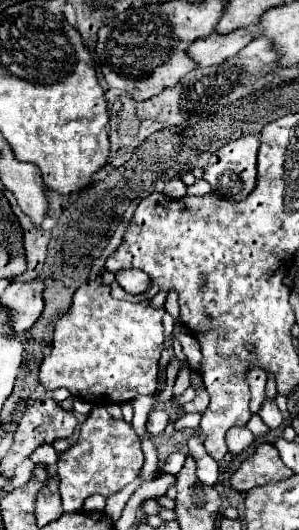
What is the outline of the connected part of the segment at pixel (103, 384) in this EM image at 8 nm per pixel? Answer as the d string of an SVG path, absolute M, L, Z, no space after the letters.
M88 282L80 286L74 294L70 310L56 322L52 352L44 358L40 366L40 382L46 390L68 388L72 396L88 400L96 406L122 404L130 402L136 396L154 396L156 394L156 370L164 344L164 326L162 316L164 308L152 308L144 304L132 304L124 300L114 300L110 296L110 286L94 286Z

